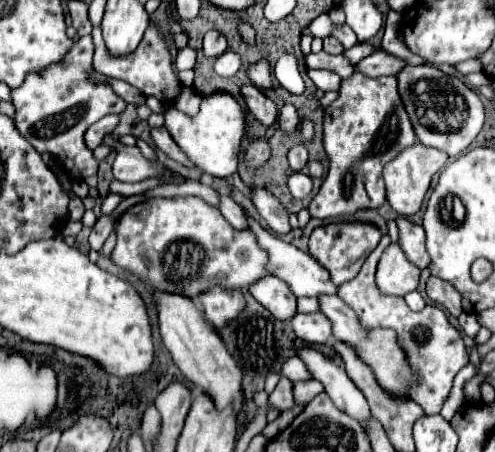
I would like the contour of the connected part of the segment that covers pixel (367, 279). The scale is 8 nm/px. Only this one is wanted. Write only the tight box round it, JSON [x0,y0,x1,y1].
[338,236,468,414]

